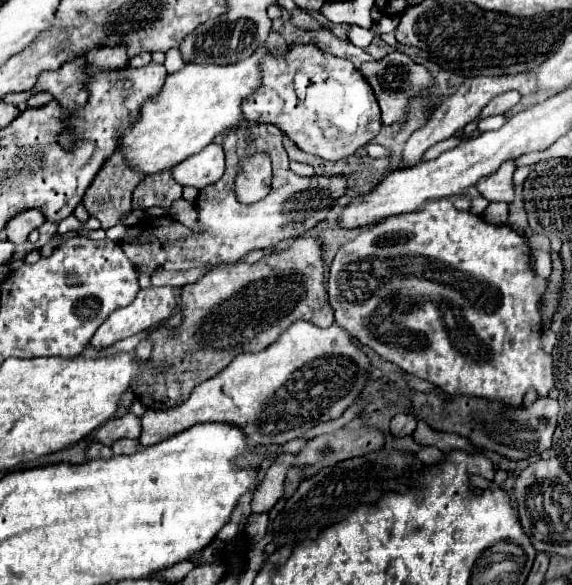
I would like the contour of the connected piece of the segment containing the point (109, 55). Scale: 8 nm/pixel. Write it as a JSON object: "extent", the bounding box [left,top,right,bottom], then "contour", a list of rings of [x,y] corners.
{"extent":[87,44,127,68],"contour":[[[127,44],[99,46],[87,54],[87,62],[101,68],[123,68],[127,62]]]}

